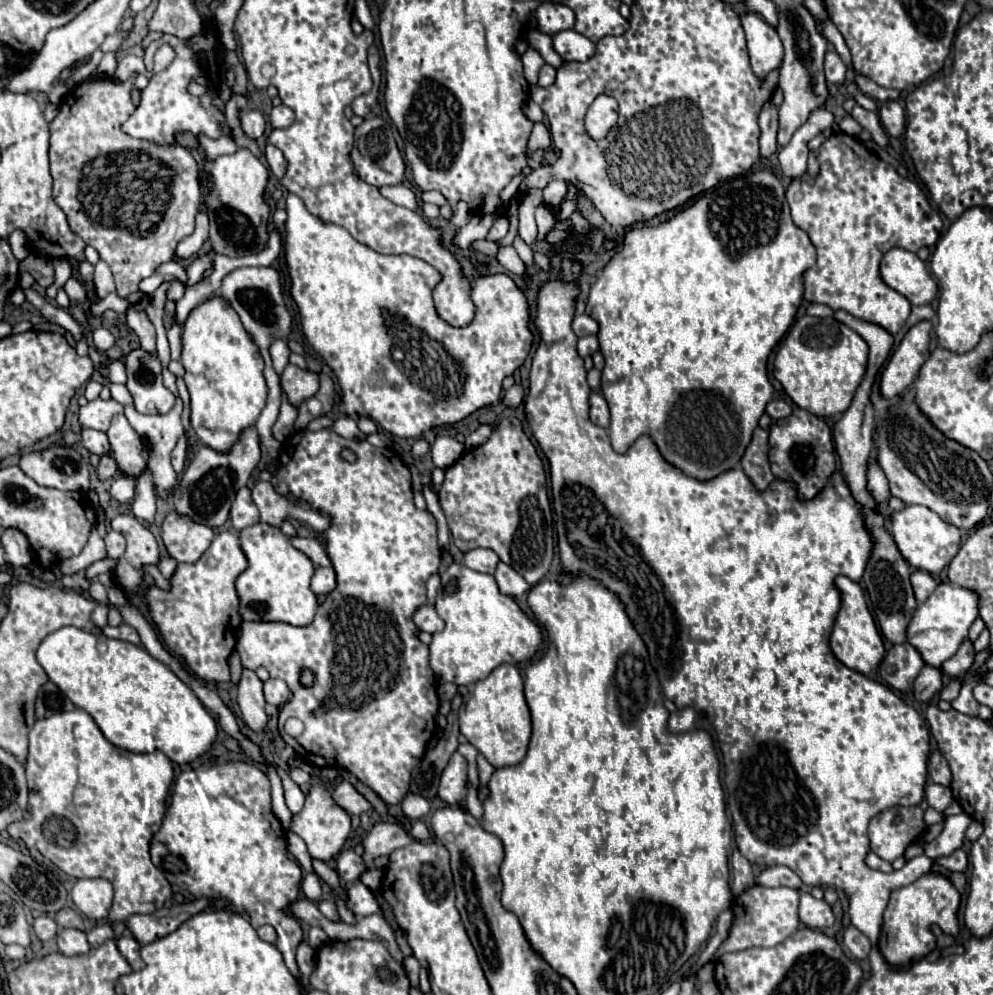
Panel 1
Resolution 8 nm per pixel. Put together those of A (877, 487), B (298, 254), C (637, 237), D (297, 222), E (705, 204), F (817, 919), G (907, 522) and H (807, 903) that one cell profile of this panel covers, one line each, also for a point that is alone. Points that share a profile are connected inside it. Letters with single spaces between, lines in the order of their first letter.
A
B D
C E
F H
G

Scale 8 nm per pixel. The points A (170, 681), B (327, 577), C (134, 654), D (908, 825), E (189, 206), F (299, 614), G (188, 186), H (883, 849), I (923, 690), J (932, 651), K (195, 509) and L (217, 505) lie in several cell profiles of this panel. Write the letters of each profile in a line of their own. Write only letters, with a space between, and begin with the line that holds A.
A C
B
D H
E G
F
I
J
K L

